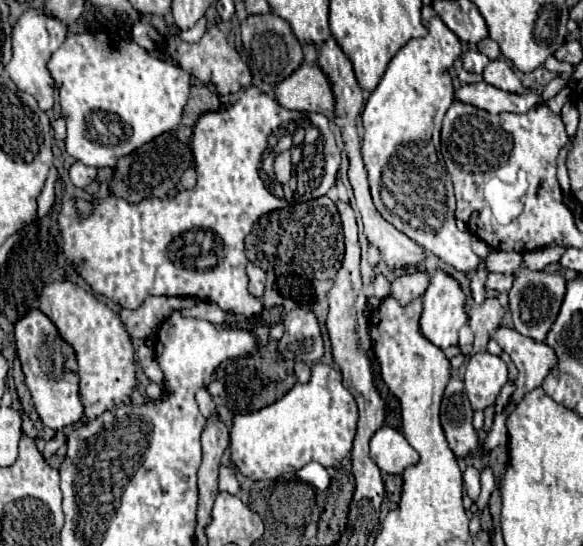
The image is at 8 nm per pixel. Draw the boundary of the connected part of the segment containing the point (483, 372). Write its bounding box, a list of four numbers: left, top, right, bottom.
[465,352,507,410]

